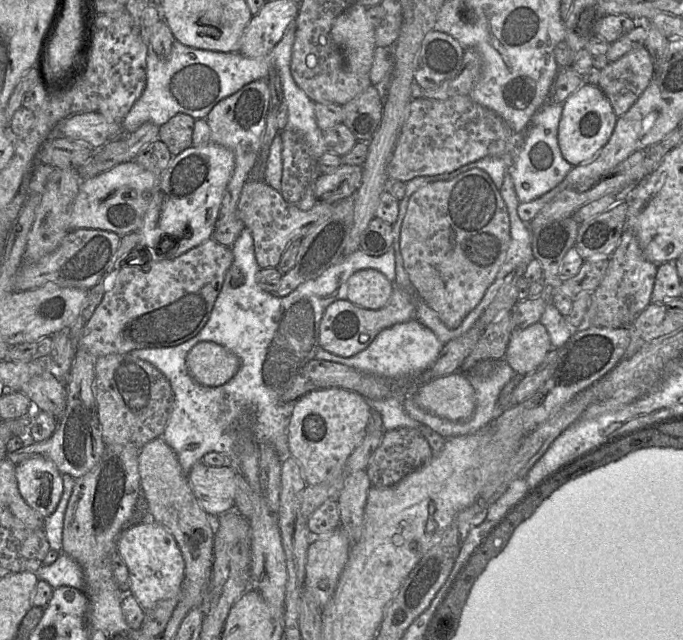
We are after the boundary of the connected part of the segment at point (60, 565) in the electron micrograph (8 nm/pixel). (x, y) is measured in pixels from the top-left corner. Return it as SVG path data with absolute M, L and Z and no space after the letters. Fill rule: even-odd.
M60 552L60 556L51 565L41 565L37 571L39 579L47 581L54 589L71 586L85 589L85 577L82 567L69 555Z

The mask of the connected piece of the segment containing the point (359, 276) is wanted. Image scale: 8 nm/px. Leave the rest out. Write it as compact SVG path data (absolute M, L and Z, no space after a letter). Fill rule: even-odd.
M372 268L353 273L347 281L347 299L365 309L384 307L394 289L394 283Z

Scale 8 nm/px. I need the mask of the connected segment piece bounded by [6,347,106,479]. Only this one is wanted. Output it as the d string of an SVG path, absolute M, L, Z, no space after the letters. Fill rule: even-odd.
M77 348L71 372L66 382L66 408L61 417L56 418L57 428L53 435L45 441L27 441L26 445L8 453L7 458L18 465L33 457L44 457L52 461L62 474L68 474L74 479L80 478L91 471L102 457L106 444L99 422L97 403L95 399L95 357L84 348Z

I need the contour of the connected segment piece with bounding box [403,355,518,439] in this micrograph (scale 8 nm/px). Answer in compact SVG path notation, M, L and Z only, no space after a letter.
M469 355L465 358L463 361L462 365L460 366L459 370L456 372L461 372L463 373L469 383L473 386L475 390L475 396L476 396L476 407L473 415L469 417L466 420L459 421L459 422L454 422L448 419L441 418L439 416L436 416L421 407L419 407L416 402L413 399L413 392L418 390L418 387L411 391L407 397L404 399L403 406L406 410L406 412L415 420L429 426L431 429L436 431L439 435L443 436L445 439L449 437L454 437L454 436L462 436L462 435L469 435L469 434L474 434L484 428L486 428L490 422L495 419L496 417L499 416L500 414L500 409L499 409L499 397L504 389L505 385L513 378L515 377L516 372L511 368L511 366L504 360L504 359L499 359L499 360L486 360L486 361L480 361L480 362L475 362L471 363L470 365L467 365L468 362L468 357Z

